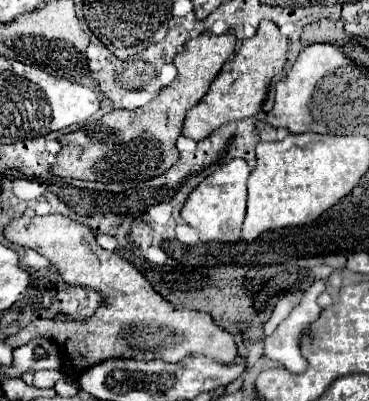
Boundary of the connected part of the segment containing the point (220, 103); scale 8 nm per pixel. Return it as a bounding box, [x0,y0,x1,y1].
[182,20,288,142]

